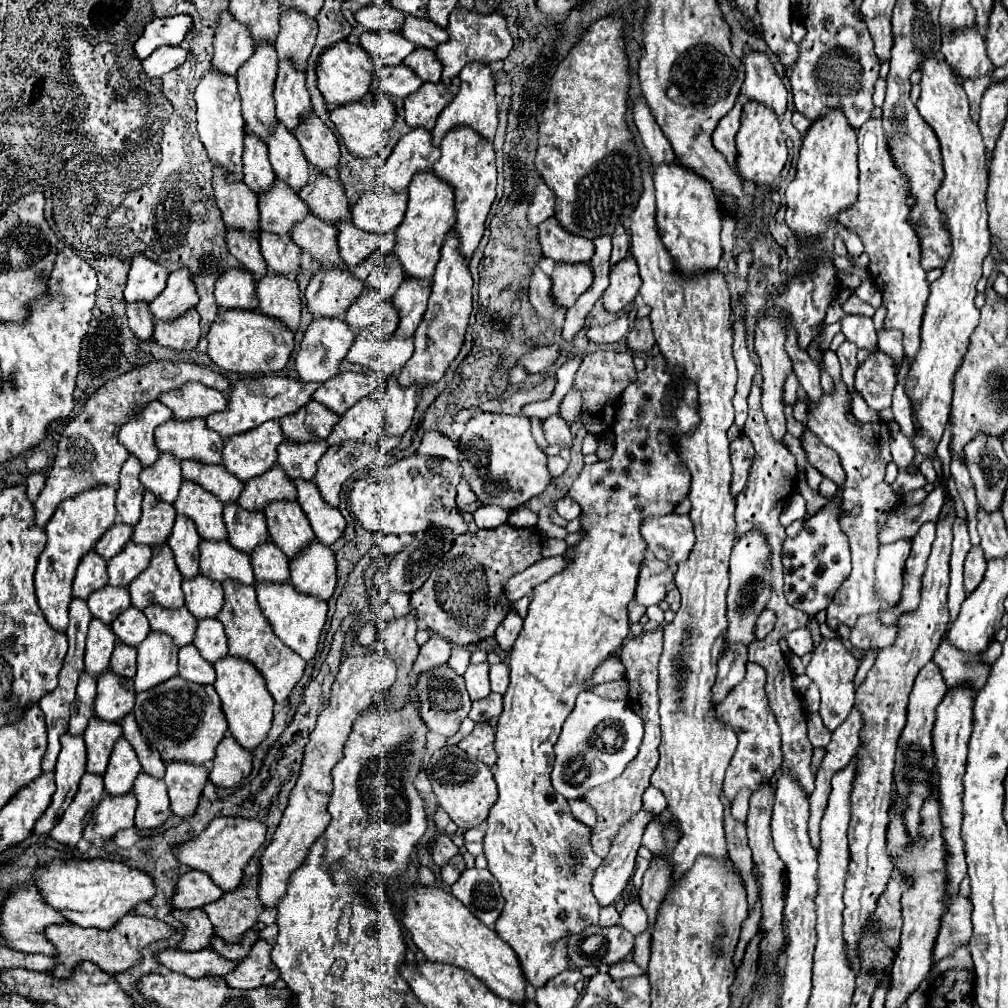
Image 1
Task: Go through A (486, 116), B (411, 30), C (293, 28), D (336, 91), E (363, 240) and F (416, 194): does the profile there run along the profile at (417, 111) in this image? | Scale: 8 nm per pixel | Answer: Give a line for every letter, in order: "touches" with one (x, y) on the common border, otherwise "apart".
A: touches (442, 110)
B: apart
C: apart
D: apart
E: apart
F: apart

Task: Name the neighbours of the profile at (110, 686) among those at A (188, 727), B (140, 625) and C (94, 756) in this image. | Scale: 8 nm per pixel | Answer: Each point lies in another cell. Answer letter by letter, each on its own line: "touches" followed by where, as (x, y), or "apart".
A: touches (134, 702)
B: apart
C: touches (105, 720)

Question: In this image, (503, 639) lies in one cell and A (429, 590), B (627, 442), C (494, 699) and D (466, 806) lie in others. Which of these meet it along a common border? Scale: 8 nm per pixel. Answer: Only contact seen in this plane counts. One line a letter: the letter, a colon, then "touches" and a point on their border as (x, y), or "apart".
A: touches (501, 622)
B: touches (516, 638)
C: apart
D: apart

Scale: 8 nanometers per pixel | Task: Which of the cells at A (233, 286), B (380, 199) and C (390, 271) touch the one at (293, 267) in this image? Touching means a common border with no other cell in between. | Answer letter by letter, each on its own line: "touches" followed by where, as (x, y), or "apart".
A: apart
B: apart
C: apart

